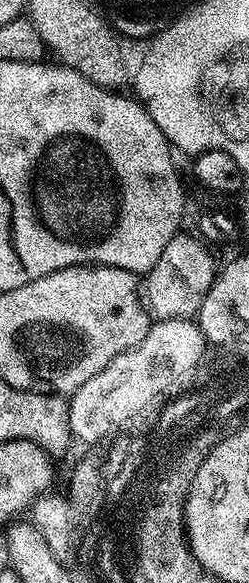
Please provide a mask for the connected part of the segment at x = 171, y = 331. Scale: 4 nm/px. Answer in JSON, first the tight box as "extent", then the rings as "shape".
{"extent":[68,318,205,445],"shape":[[[192,318],[163,319],[154,322],[138,347],[127,349],[113,358],[103,370],[95,373],[87,385],[68,396],[69,427],[76,442],[97,445],[116,427],[130,422],[141,407],[155,399],[155,393],[168,388],[173,371],[184,371],[197,359],[201,350],[200,340],[205,334]]]}

